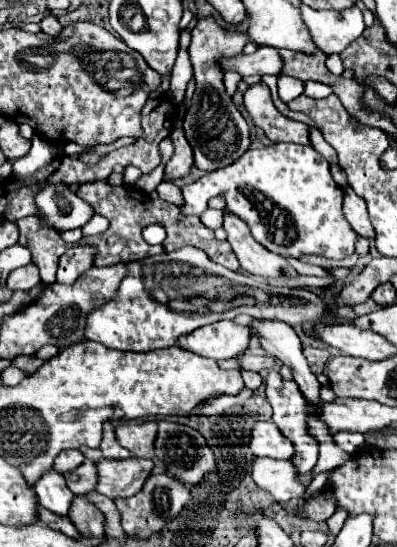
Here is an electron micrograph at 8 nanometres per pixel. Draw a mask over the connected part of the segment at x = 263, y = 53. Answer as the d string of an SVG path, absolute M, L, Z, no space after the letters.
M259 47L253 55L239 53L223 59L223 69L237 69L241 75L281 75L283 59L273 47Z

